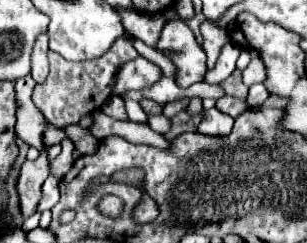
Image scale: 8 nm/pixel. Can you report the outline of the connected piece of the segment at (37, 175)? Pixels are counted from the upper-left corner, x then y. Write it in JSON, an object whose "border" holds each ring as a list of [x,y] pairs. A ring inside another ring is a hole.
{"border":[[[47,148],[39,154],[37,160],[33,162],[25,162],[21,166],[21,176],[19,176],[19,198],[21,198],[21,210],[25,214],[25,218],[29,218],[41,200],[41,186],[49,176],[49,156],[47,156]]]}

